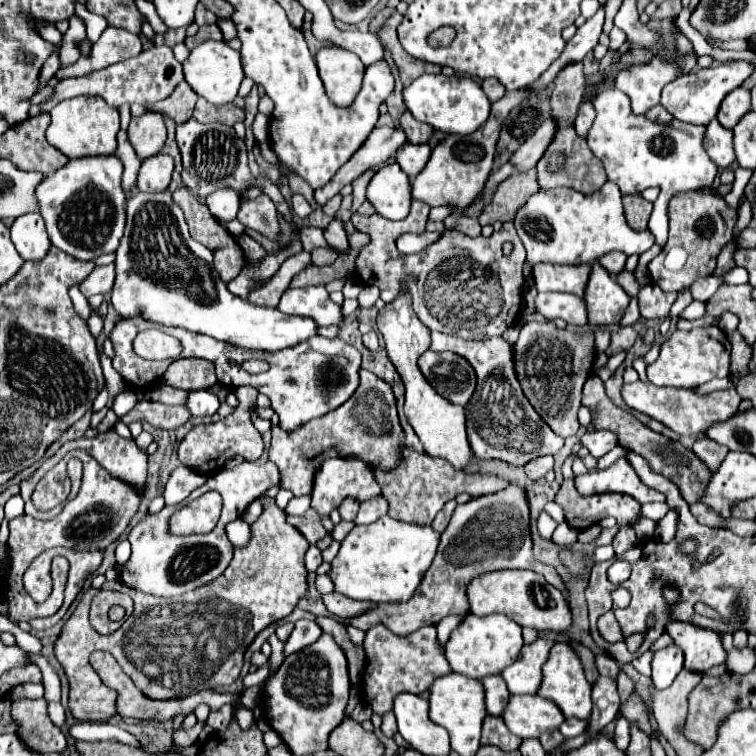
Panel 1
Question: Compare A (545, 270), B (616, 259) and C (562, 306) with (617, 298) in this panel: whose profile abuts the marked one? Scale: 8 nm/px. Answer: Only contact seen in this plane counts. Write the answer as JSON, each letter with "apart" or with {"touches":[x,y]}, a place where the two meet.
{"A":{"touches":[587,280]},"B":{"touches":[605,268]},"C":{"touches":[586,310]}}

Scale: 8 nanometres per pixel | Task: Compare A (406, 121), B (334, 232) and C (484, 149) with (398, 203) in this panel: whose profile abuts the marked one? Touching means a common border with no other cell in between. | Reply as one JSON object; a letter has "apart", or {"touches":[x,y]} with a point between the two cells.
{"A":"apart","B":"apart","C":{"touches":[410,189]}}

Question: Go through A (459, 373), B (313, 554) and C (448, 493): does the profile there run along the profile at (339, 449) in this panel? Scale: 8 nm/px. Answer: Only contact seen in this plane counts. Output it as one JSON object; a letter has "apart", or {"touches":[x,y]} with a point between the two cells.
{"A":"apart","B":"apart","C":{"touches":[395,466]}}

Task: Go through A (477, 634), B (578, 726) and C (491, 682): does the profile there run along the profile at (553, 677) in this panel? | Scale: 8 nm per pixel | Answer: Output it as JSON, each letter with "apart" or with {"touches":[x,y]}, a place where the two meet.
{"A":"apart","B":{"touches":[577,718]},"C":"apart"}

